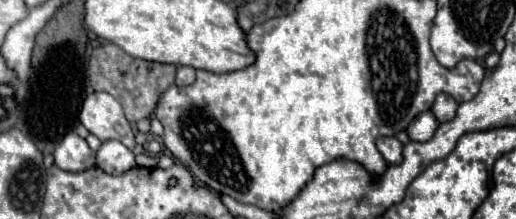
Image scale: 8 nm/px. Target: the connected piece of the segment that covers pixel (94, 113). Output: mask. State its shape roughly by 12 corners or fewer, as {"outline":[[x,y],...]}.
{"outline":[[106,92],[84,100],[80,122],[102,142],[136,146],[120,102]]}

